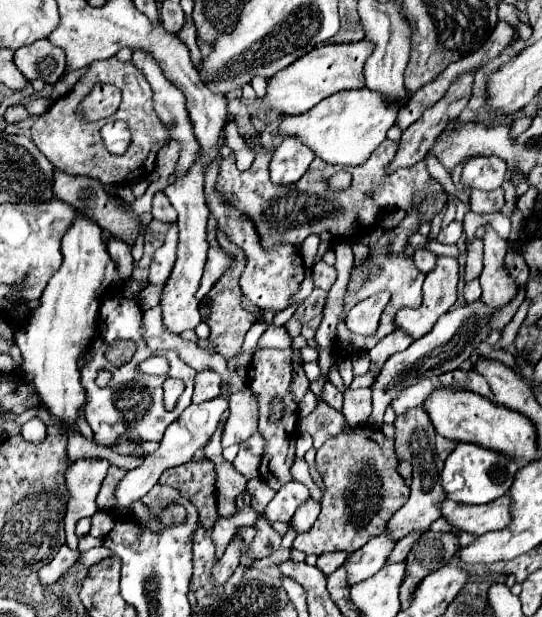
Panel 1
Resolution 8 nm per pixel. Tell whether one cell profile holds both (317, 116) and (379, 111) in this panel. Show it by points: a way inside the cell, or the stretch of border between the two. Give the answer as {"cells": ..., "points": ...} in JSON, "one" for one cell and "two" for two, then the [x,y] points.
{"cells":"one","points":[[315,122],[353,114]]}

